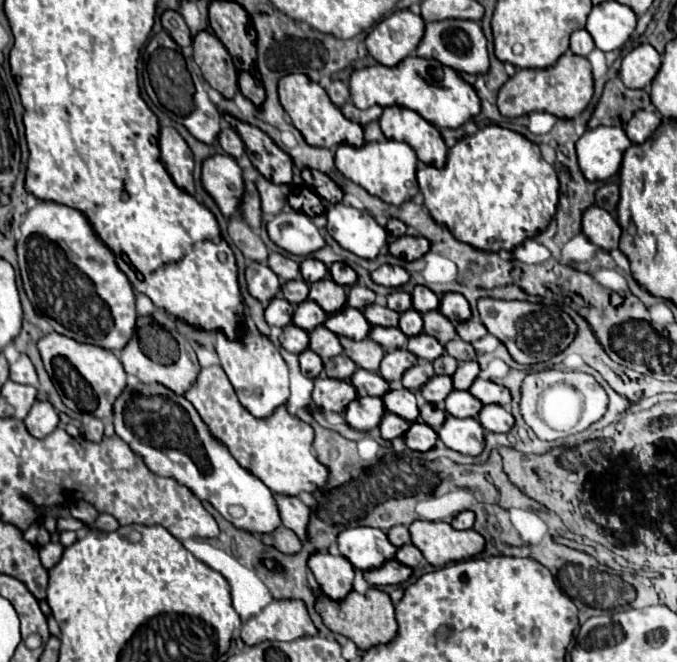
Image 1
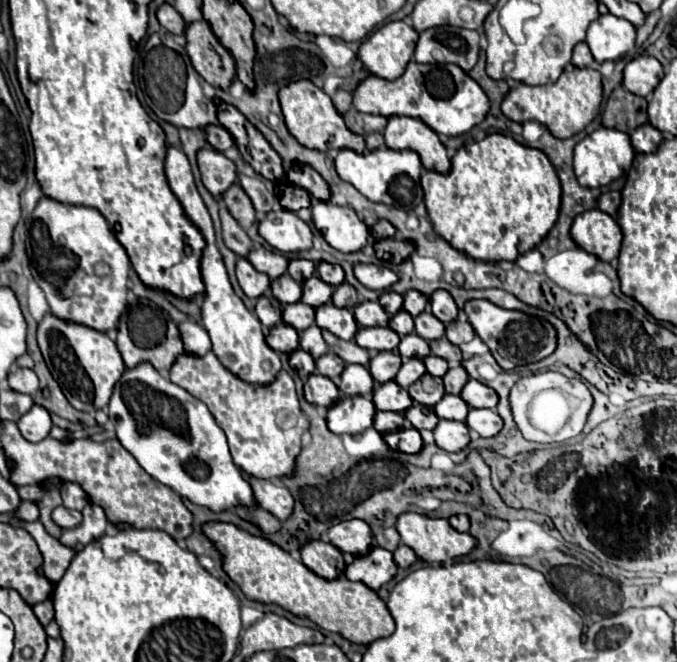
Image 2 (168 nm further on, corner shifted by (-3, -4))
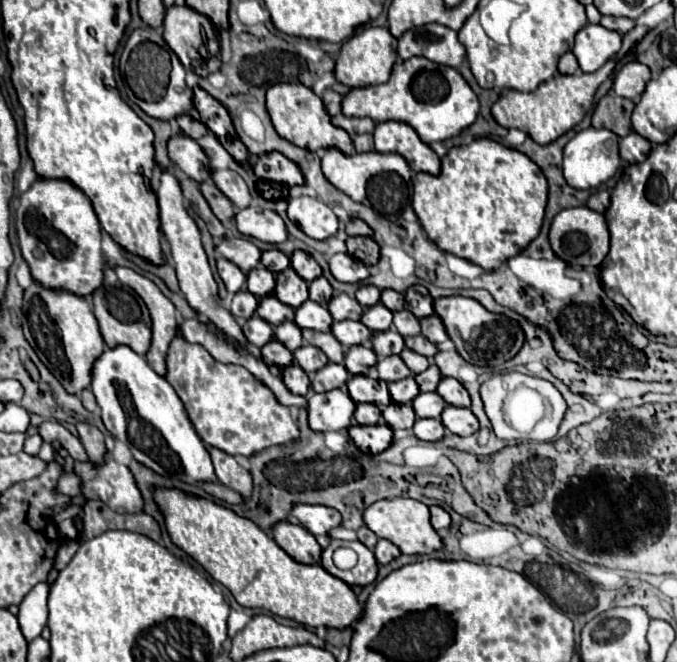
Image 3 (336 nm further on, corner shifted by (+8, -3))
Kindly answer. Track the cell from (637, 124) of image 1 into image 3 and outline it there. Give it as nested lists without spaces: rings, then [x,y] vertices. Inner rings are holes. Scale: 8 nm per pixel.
[[[629,133],[619,141],[619,155],[627,163],[641,163],[651,151],[651,143],[637,133]]]

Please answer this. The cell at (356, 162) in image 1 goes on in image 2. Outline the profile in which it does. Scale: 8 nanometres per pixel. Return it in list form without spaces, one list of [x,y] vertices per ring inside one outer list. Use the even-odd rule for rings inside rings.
[[[344,148],[336,156],[336,172],[340,174],[342,180],[350,182],[360,194],[370,198],[372,202],[382,202],[402,210],[412,210],[422,202],[422,186],[420,186],[422,162],[420,156],[412,150],[378,148],[358,154],[354,150]]]

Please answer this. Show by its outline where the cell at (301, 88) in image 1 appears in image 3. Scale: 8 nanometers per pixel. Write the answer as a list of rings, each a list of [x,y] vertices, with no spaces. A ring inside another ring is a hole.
[[[301,83],[273,85],[267,91],[267,111],[271,115],[271,121],[273,121],[277,135],[295,143],[297,147],[303,147],[303,149],[309,149],[309,151],[335,147],[345,155],[353,153],[353,141],[351,141],[349,133],[345,133],[343,129],[339,129],[331,123],[331,117],[327,115],[323,101],[309,87],[305,87]]]

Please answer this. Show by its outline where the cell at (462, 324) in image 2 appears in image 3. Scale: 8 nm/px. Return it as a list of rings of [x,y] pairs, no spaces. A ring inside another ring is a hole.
[[[437,315],[433,317],[423,317],[419,319],[421,323],[421,335],[426,337],[432,343],[442,343],[444,340],[448,340],[449,337],[441,323],[441,319]]]

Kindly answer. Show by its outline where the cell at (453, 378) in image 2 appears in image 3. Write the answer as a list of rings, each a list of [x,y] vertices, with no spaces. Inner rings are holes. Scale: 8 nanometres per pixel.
[[[431,363],[423,373],[415,375],[415,381],[417,381],[417,385],[419,385],[421,391],[435,391],[439,379],[441,379],[441,373],[439,373],[439,369],[437,369],[435,363]]]

